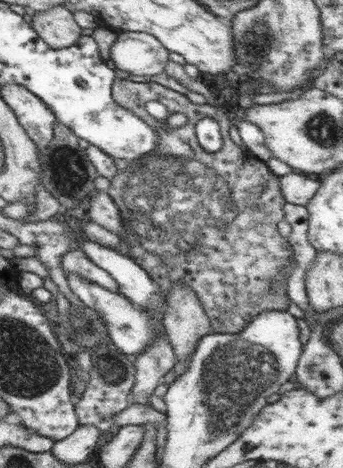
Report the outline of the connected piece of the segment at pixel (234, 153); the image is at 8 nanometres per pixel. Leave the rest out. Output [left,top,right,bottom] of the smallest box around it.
[107,78,293,334]

